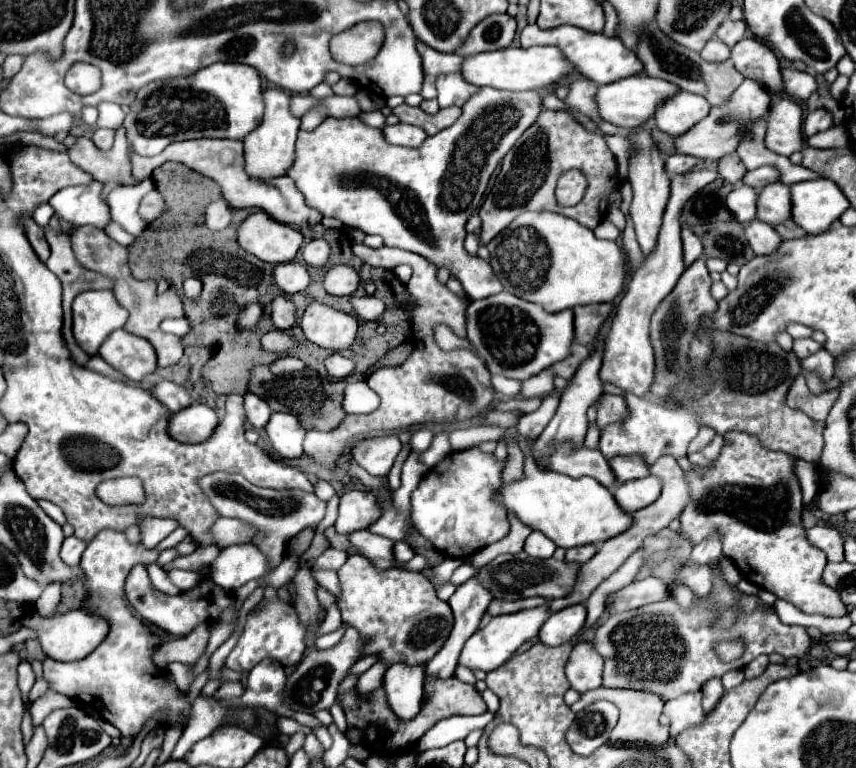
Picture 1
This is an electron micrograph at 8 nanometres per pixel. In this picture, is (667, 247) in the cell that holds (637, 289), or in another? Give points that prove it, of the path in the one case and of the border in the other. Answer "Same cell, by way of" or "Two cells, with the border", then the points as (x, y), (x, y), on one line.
Same cell, by way of (667, 271)

